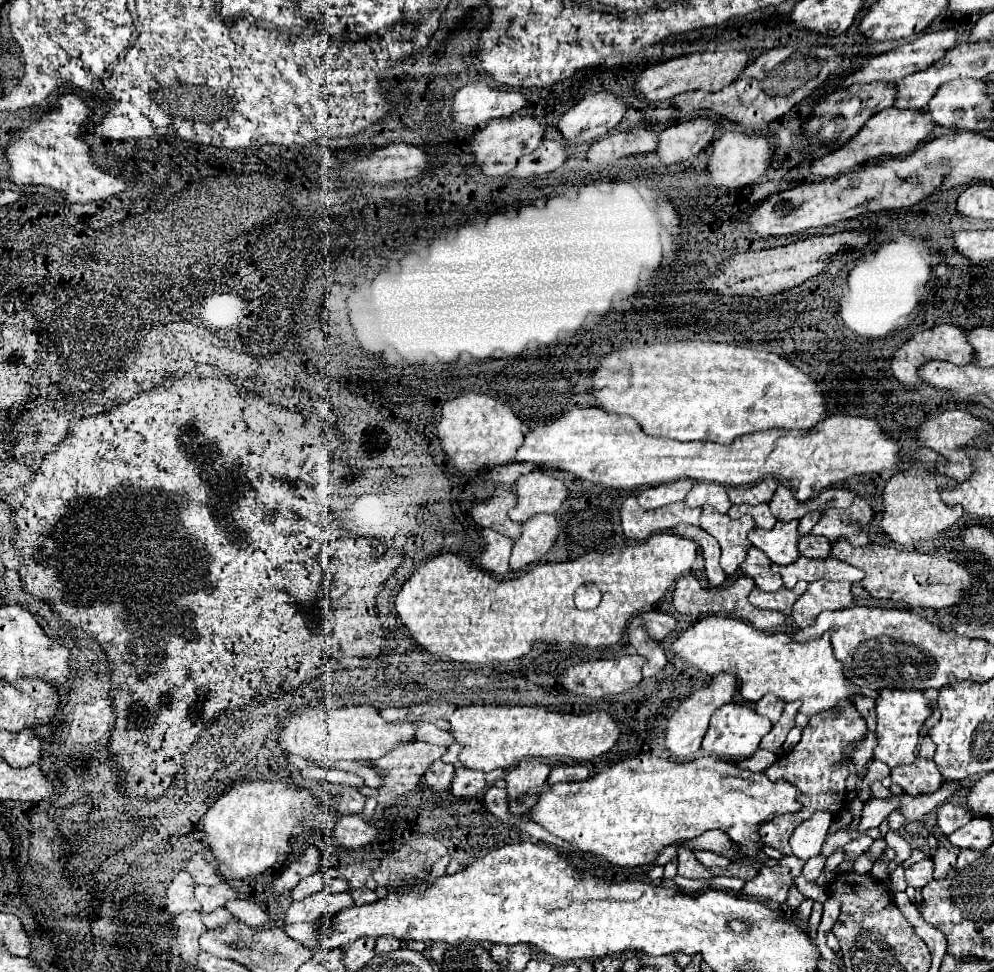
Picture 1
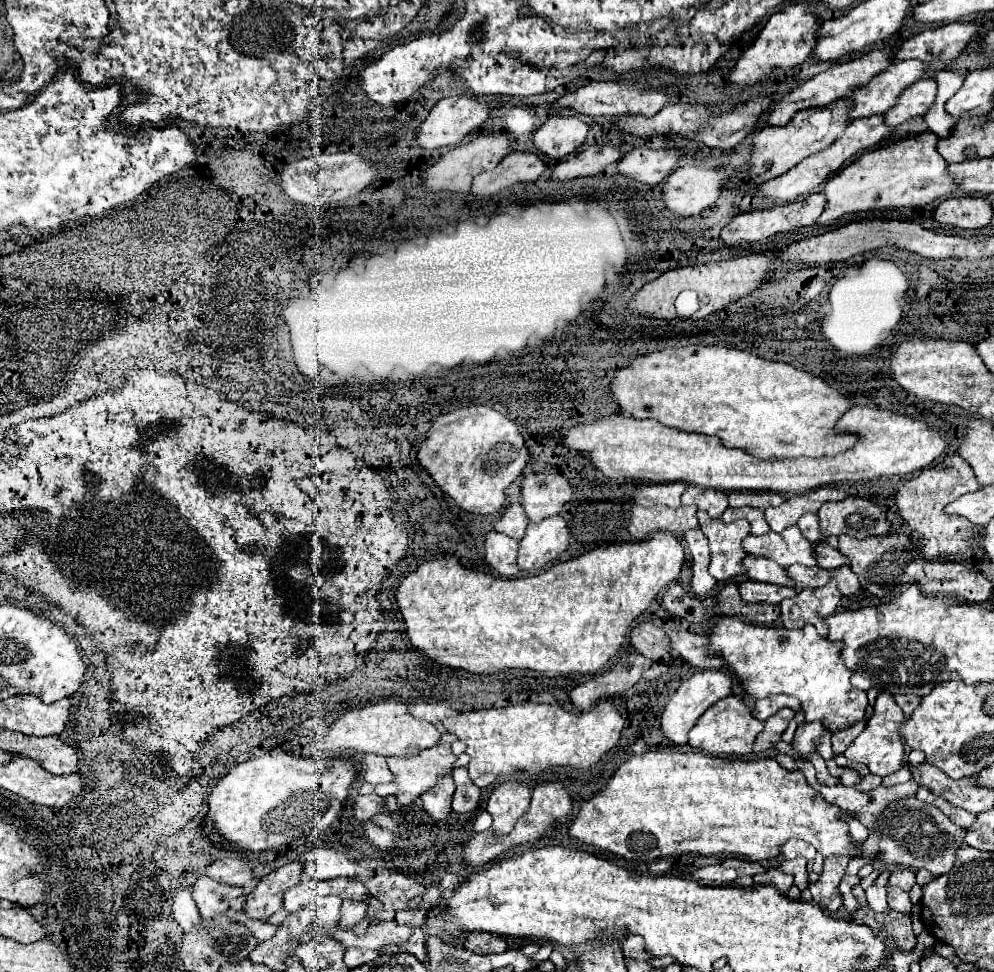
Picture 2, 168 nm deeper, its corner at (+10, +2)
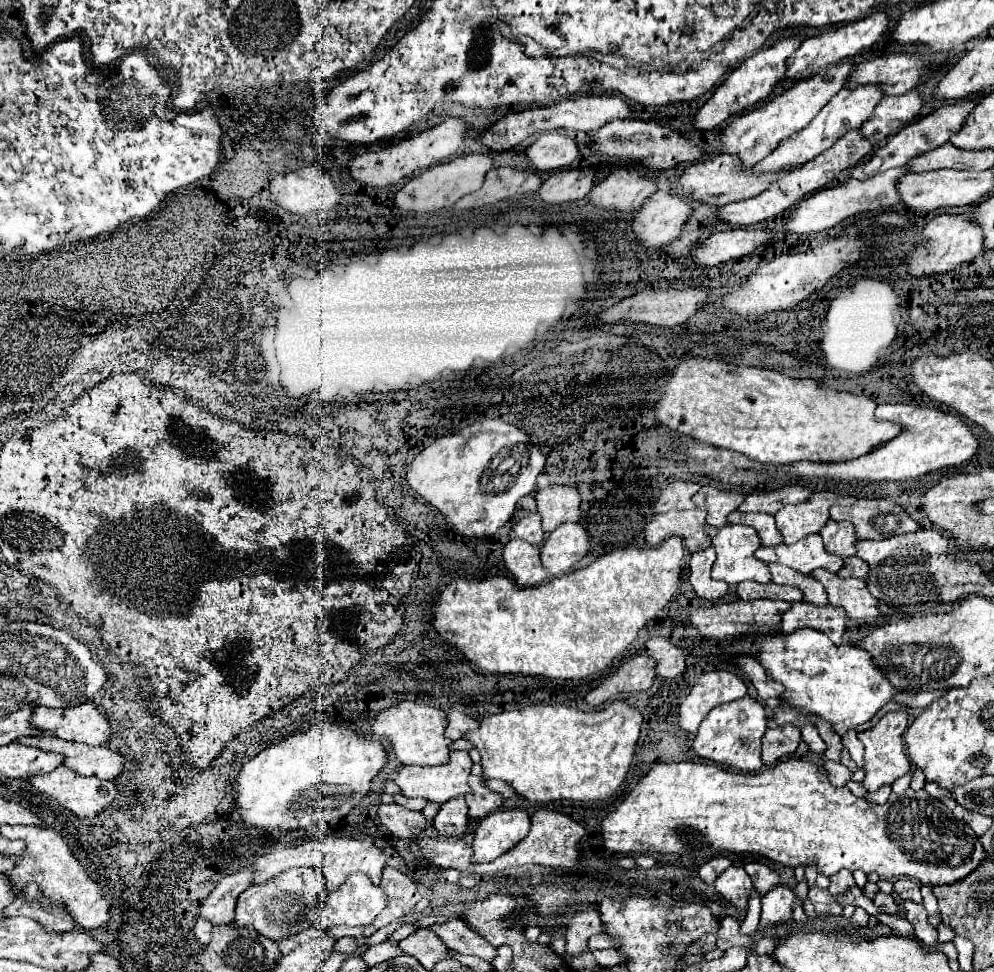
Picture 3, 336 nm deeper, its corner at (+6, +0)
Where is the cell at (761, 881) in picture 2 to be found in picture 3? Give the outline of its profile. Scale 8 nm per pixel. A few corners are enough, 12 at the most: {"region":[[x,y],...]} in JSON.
{"region":[[780,884],[762,896],[760,926],[792,918],[794,890]]}

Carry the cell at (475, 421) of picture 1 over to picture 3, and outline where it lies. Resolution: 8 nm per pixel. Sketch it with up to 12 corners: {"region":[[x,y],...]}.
{"region":[[484,418],[434,440],[408,484],[462,534],[490,536],[544,454]]}

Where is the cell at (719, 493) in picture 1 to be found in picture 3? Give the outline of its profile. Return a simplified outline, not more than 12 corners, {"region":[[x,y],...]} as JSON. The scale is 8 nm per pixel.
{"region":[[702,486],[692,502],[708,510],[706,522],[722,528],[744,492]]}

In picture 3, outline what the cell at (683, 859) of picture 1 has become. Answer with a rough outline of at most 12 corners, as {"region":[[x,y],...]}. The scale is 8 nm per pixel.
{"region":[[742,866],[716,878],[716,890],[736,908],[746,908],[752,880]]}

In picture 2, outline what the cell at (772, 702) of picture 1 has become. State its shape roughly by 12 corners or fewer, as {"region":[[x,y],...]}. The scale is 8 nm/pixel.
{"region":[[768,696],[756,702],[756,718],[764,722],[782,708],[802,712],[792,696]]}

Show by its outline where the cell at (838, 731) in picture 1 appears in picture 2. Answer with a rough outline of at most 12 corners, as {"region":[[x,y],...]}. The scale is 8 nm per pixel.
{"region":[[802,724],[792,746],[806,760],[814,740],[824,736],[822,724]]}

